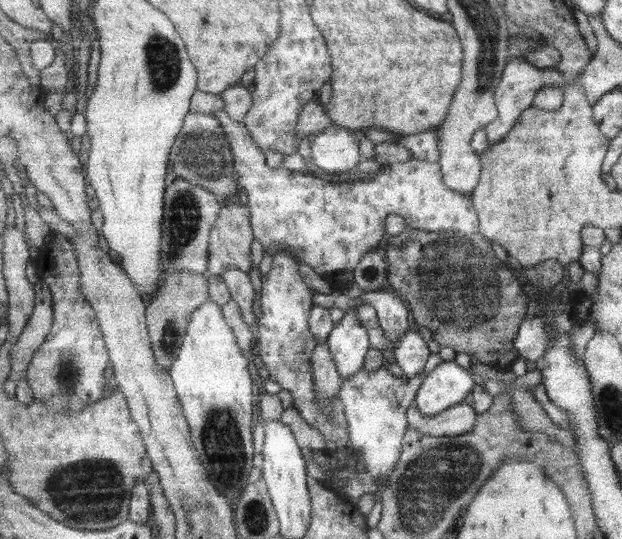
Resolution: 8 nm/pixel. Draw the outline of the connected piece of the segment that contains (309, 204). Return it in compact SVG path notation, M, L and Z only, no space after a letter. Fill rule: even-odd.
M225 108L213 113L223 124L232 144L232 154L235 156L237 182L247 193L247 203L251 210L251 223L254 236L273 257L276 252L285 251L292 254L299 262L310 266L323 280L335 290L343 291L353 280L354 271L361 264L364 255L377 249L379 241L387 237L386 219L395 213L402 215L409 226L442 232L457 230L466 236L480 233L480 216L477 213L472 196L449 189L444 182L442 167L439 162L423 161L417 158L406 162L392 161L381 165L372 178L364 176L357 180L338 182L328 177L310 176L307 173L295 172L279 166L271 168L265 163L265 153L259 143L253 139L248 127L243 122L231 119ZM286 243L286 249L276 249L274 245Z

